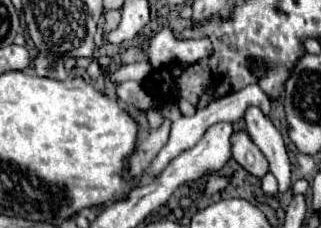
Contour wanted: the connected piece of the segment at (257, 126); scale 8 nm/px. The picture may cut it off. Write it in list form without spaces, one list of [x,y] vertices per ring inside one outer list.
[[[248,108],[244,122],[246,122],[246,128],[248,128],[252,142],[260,148],[260,152],[266,156],[266,160],[270,164],[270,172],[274,174],[274,178],[278,182],[280,196],[286,194],[292,186],[292,180],[290,180],[292,170],[290,170],[290,160],[288,160],[280,132],[262,114],[260,108]]]

